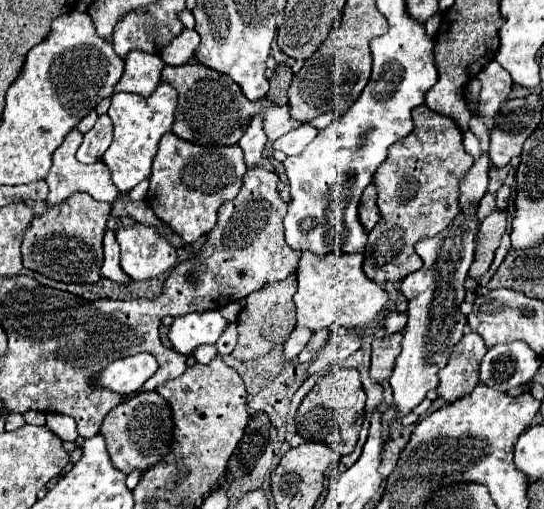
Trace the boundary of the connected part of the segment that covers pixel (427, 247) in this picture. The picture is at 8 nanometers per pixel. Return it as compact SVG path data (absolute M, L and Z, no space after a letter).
M473 205L469 215L459 211L447 229L433 237L425 237L415 245L417 255L425 257L425 265L401 281L401 293L409 301L409 321L401 343L403 351L397 357L393 375L389 379L393 389L393 403L383 413L383 443L391 441L393 425L401 417L409 415L425 399L427 391L439 385L439 369L447 365L453 347L463 337L467 325L467 317L461 313L461 303L465 299L463 283L473 263L477 229L477 205Z

